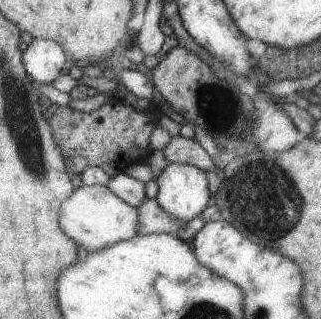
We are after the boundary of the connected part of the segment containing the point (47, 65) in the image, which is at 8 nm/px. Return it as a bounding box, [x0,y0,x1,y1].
[23,38,65,84]

